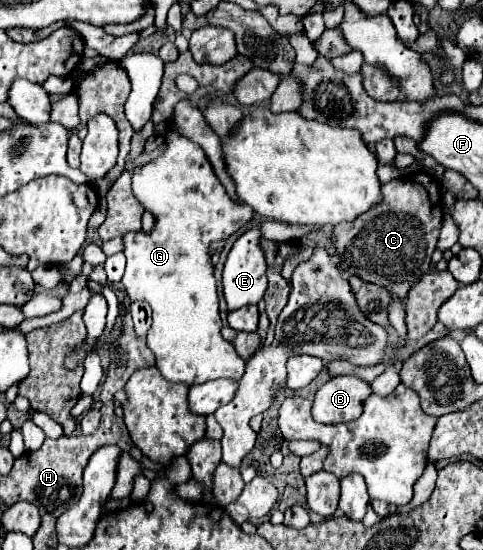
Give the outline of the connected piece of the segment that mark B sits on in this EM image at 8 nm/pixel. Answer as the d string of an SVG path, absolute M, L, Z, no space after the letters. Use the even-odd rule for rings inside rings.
M355 375L331 377L313 399L313 419L319 423L347 423L363 413L363 403L371 395L371 385Z

